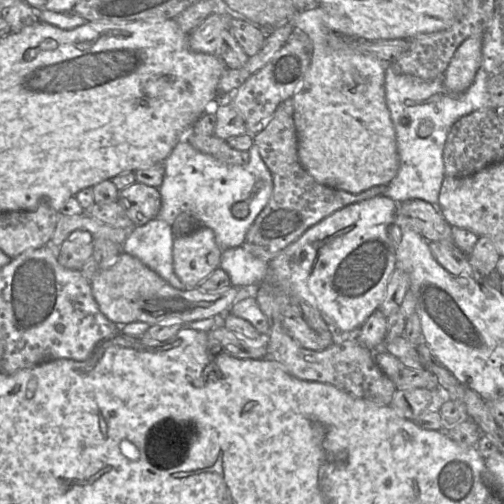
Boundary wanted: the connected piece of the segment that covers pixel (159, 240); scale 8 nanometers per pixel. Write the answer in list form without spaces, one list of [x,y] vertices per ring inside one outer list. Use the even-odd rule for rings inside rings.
[[[155,218],[133,228],[121,249],[122,252],[138,258],[174,288],[190,290],[179,280],[173,269],[174,238],[171,226]]]

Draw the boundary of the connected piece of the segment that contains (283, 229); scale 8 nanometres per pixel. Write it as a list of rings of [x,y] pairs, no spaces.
[[[291,98],[279,104],[264,128],[253,137],[253,143],[271,172],[273,190],[268,203],[256,217],[242,244],[254,256],[270,261],[285,247],[296,241],[311,226],[345,206],[383,195],[386,186],[375,186],[367,191],[352,194],[319,184],[302,167],[297,154],[297,133],[293,121]]]

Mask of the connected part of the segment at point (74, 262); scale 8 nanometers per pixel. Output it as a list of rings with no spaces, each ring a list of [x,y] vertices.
[[[76,230],[57,249],[59,264],[68,269],[81,270],[92,257],[94,238],[86,230]]]

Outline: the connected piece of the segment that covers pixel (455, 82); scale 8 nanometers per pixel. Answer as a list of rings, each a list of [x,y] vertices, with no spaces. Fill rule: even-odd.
[[[483,36],[465,39],[455,51],[442,77],[451,92],[461,93],[472,84],[481,65]]]

